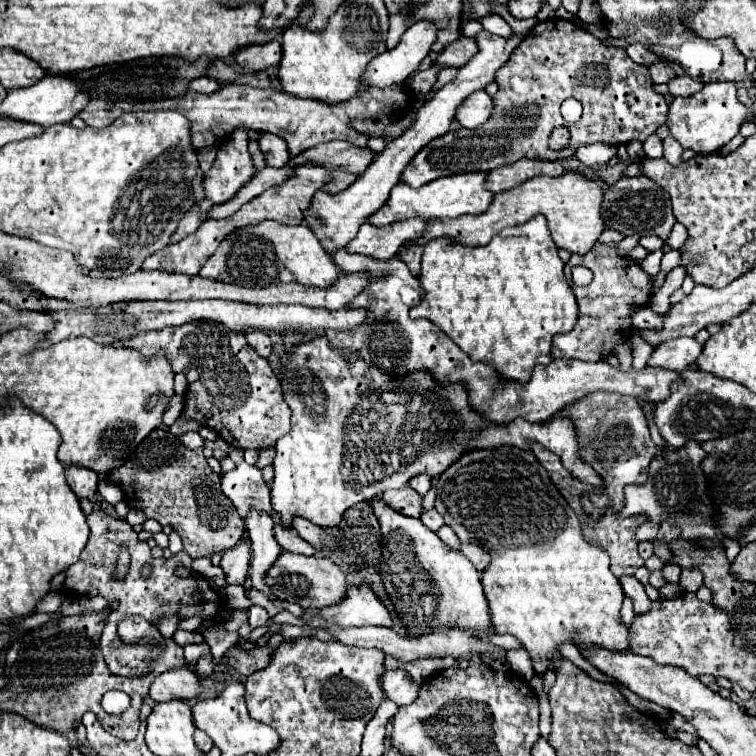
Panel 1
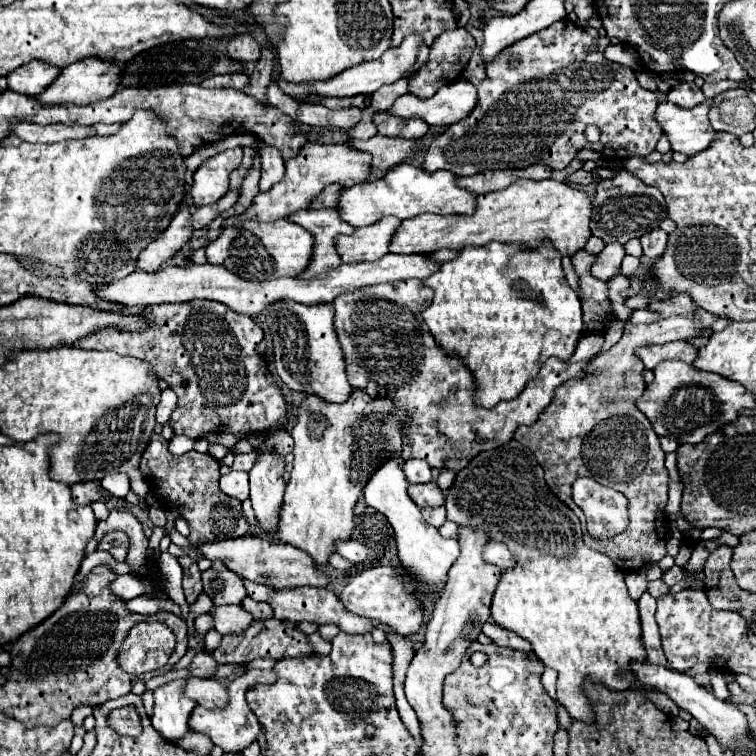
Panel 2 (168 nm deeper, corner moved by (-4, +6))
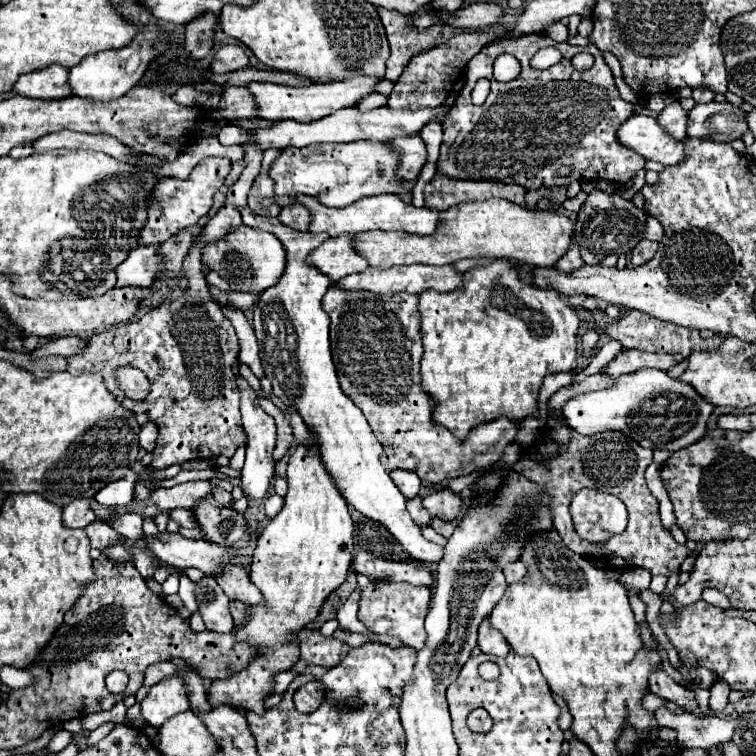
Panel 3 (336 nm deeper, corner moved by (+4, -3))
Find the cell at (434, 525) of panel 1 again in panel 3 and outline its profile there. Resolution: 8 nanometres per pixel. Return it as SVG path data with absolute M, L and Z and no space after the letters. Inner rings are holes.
M420 497L408 501L408 511L410 511L412 519L414 519L420 527L428 527L428 525L432 523L432 517L430 517L430 515L424 511L424 507L420 505Z

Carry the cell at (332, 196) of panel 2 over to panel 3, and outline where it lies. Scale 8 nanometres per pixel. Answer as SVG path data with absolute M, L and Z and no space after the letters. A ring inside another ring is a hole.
M300 205L300 207L284 207L284 209L280 211L278 219L280 219L284 225L288 225L288 227L292 227L292 229L296 229L296 231L308 231L310 211L306 211L304 205Z

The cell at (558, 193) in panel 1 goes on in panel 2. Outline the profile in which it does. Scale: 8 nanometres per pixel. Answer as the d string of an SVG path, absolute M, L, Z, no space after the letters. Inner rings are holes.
M520 180L500 192L476 196L476 212L472 216L436 216L420 214L404 220L396 236L392 236L390 252L394 254L432 254L436 250L462 250L464 246L484 246L490 242L506 242L538 248L544 240L564 256L574 256L590 238L592 204L586 192L554 180Z

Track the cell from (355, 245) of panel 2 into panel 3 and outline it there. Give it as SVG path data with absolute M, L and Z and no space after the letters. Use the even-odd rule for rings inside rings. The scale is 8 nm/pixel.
M340 235L312 251L312 265L320 267L330 279L342 279L350 273L368 269L368 261L354 249L354 235Z

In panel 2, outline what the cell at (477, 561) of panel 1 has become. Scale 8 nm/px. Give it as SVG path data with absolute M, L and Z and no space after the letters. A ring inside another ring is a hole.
M488 542L484 546L484 558L490 562L490 564L496 564L498 568L502 570L508 570L512 566L516 566L516 558L512 556L512 552L508 550L506 544L500 544L500 542Z

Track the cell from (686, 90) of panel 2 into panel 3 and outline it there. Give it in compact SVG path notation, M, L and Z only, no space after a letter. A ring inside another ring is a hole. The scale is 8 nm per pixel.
M672 101L670 105L664 107L664 111L660 111L658 123L660 123L664 129L672 131L672 135L676 135L676 139L684 139L684 137L686 137L688 111L686 111L678 101Z

